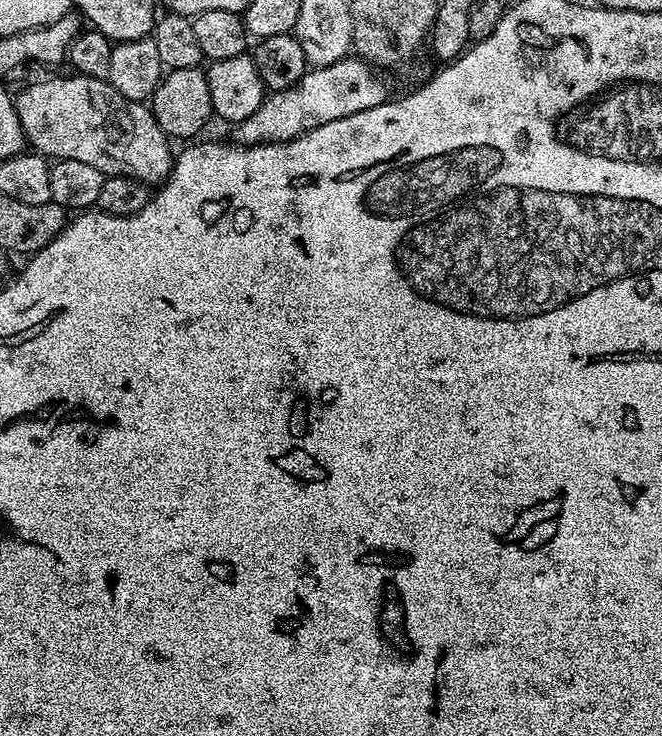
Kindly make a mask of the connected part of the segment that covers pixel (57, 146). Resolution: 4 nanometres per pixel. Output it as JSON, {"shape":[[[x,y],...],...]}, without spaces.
{"shape":[[[79,74],[71,75],[40,80],[37,84],[30,85],[21,96],[15,97],[16,113],[22,122],[27,143],[39,155],[53,161],[87,162],[106,178],[131,176],[133,180],[140,180],[149,186],[163,185],[172,173],[174,151],[172,152],[170,137],[164,133],[162,126],[158,126],[151,107],[147,103],[118,94],[118,90],[114,90],[114,86],[107,80]]]}

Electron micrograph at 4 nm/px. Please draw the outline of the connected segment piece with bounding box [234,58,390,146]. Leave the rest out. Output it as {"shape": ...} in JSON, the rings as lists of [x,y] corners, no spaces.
{"shape":[[[345,58],[330,66],[309,67],[294,86],[286,90],[268,92],[262,106],[235,125],[235,143],[241,146],[250,144],[279,144],[281,140],[293,140],[326,122],[358,114],[367,108],[388,103],[388,84],[373,65],[363,58]]]}

